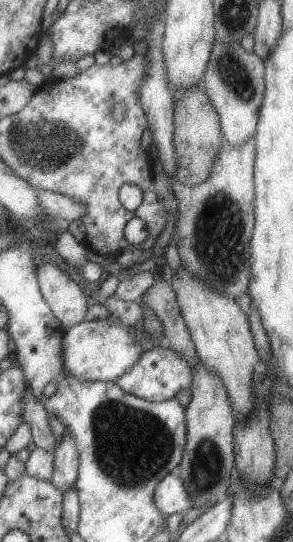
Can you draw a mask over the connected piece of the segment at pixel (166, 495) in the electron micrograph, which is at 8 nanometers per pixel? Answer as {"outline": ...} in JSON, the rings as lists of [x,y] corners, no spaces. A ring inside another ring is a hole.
{"outline":[[[176,471],[168,473],[157,485],[153,494],[155,507],[166,518],[174,512],[184,514],[193,506],[184,481]]]}

